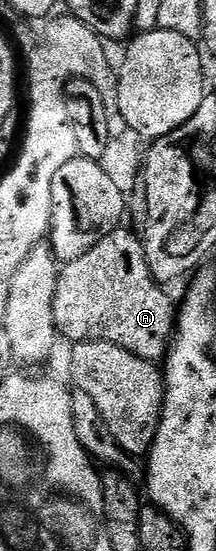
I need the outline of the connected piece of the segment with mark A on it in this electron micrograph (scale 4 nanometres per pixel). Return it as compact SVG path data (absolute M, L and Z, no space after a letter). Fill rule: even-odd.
M128 227L115 230L107 235L87 255L79 255L79 259L66 261L60 266L61 277L57 281L57 302L55 303L55 323L58 334L62 338L70 337L70 342L106 341L115 343L135 355L139 359L160 362L168 354L173 344L177 328L178 306L169 298L170 290L157 281L151 273L147 261L144 240L137 237Z

